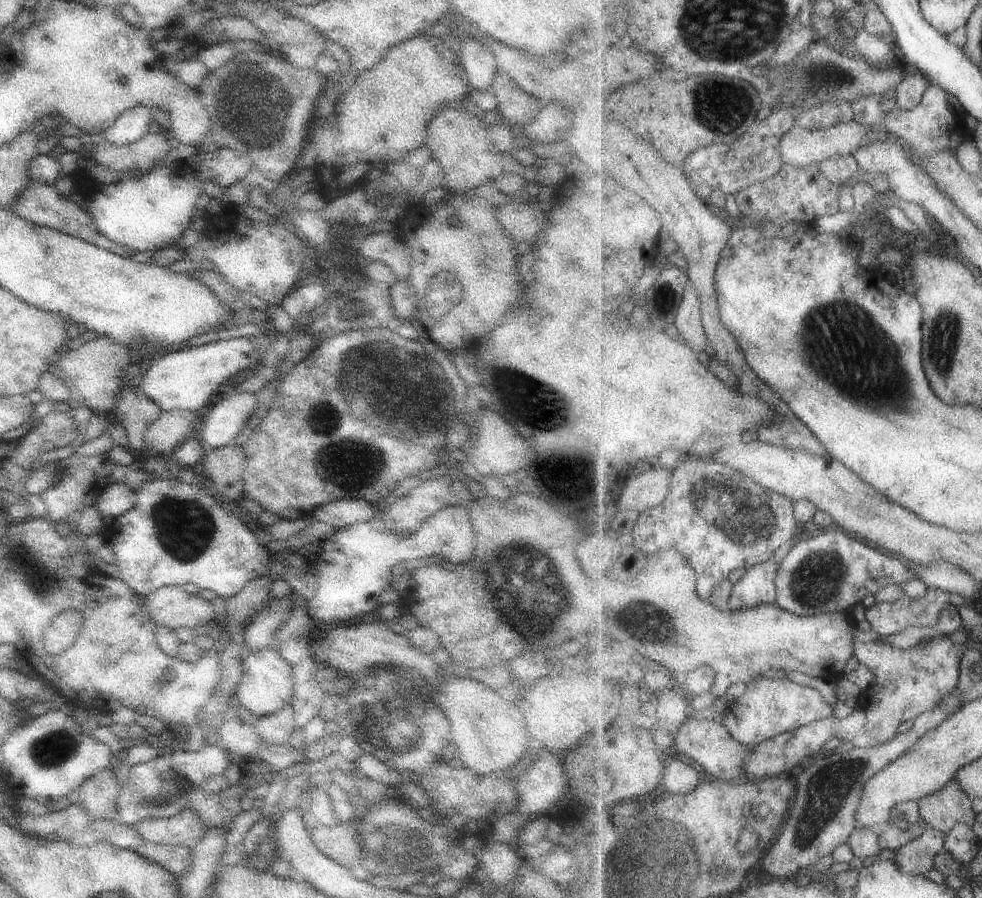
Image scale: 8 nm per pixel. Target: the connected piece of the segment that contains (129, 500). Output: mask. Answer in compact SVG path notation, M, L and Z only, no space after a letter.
M114 483L99 494L95 507L100 511L106 528L106 522L115 521L135 506L136 493L127 484Z

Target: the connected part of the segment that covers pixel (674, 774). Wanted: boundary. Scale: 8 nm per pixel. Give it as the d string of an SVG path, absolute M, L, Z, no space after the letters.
M675 756L667 766L663 780L662 786L666 786L668 790L672 790L676 794L692 792L703 783L700 772L694 766L690 766L684 760L676 759Z

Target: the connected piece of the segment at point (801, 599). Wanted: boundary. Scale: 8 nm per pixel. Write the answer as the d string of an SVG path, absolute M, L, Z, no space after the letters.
M836 525L825 530L815 530L812 536L804 533L796 540L787 557L779 565L776 604L797 615L812 616L830 614L830 612L850 614L856 604L863 602L866 596L876 594L880 588L888 584L902 585L916 578L911 568L908 568L902 560L904 559Z

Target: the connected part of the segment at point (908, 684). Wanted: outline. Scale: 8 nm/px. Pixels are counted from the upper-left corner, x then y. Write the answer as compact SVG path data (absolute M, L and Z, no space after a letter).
M857 625L855 655L875 674L875 682L869 687L856 712L843 719L832 716L801 729L790 731L752 747L753 752L745 760L746 774L751 778L761 776L777 777L790 768L818 758L823 746L831 738L850 741L856 747L873 747L884 744L900 734L898 728L904 722L913 721L929 710L935 709L952 691L958 688L961 666L966 649L956 644L948 636L924 640L923 645L909 649L898 648L882 642L881 633L876 629L861 629Z

